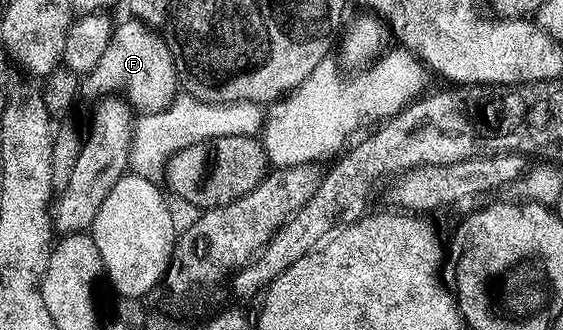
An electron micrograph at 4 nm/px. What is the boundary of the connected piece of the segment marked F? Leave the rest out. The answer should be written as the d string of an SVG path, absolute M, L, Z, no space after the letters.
M127 21L111 31L106 50L87 75L87 89L89 86L96 96L123 96L133 111L140 114L165 110L178 97L178 75L168 43L146 23Z

